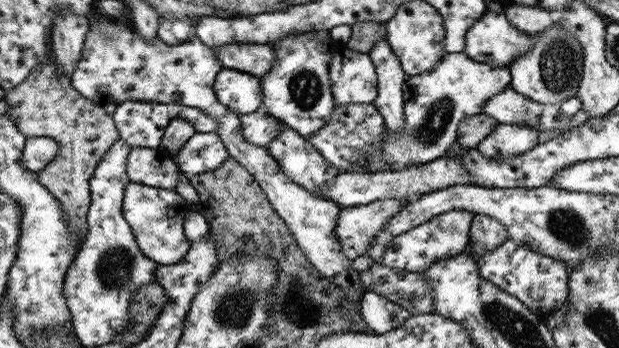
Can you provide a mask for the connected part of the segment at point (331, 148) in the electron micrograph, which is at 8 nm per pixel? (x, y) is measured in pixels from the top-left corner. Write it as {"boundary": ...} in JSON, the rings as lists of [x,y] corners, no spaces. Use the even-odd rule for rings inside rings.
{"boundary":[[[374,104],[340,105],[334,108],[326,126],[316,135],[312,135],[308,142],[315,146],[318,153],[334,166],[334,169],[340,169],[340,173],[356,173],[358,161],[378,151],[384,130],[384,119]]]}

